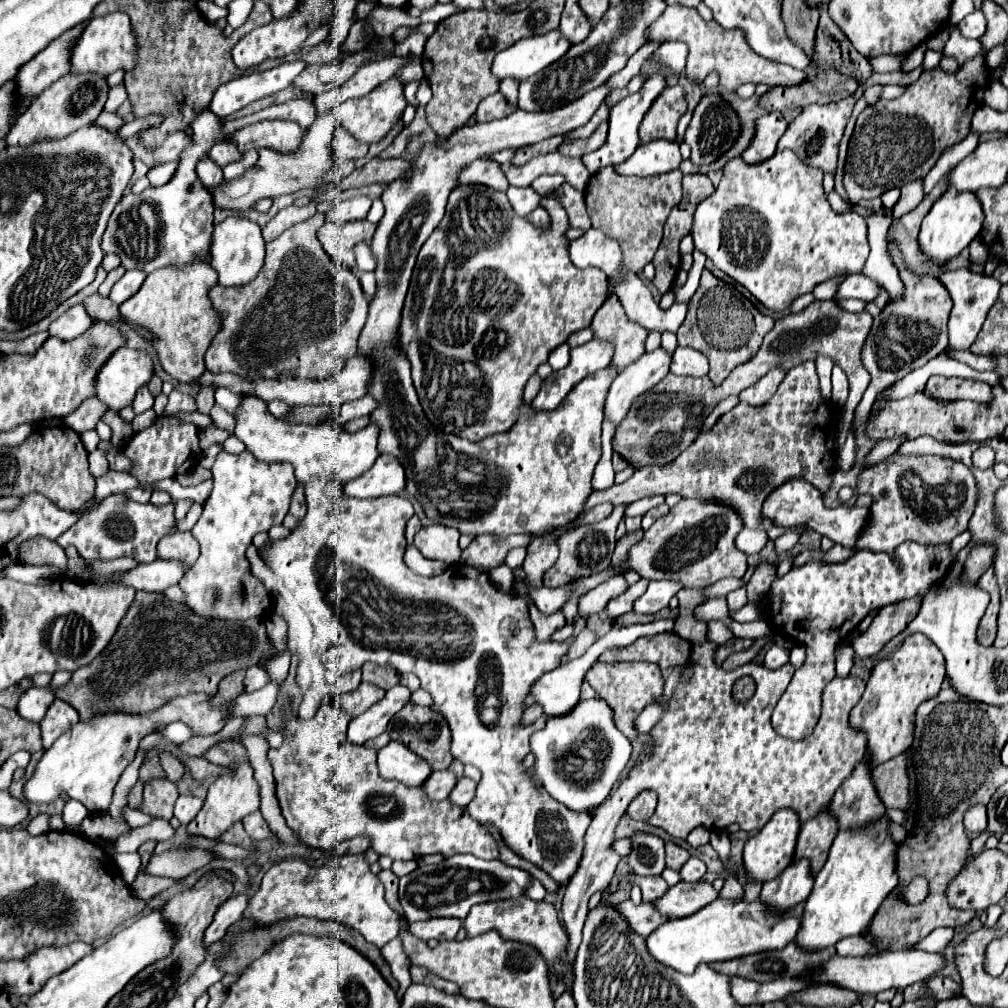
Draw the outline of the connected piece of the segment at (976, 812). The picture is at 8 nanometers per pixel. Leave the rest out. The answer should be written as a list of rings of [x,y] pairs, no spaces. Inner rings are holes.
[[[973,806],[965,814],[965,830],[973,834],[981,834],[987,828],[987,814],[985,806]]]

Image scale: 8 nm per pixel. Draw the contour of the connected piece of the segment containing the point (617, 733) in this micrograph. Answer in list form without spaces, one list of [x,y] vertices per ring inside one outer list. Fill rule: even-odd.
[[[591,698],[591,700],[579,700],[575,704],[573,710],[569,710],[563,716],[551,716],[545,720],[545,726],[541,730],[535,730],[529,738],[531,744],[531,754],[535,756],[535,764],[533,764],[533,778],[561,804],[565,804],[571,810],[593,810],[595,806],[599,806],[611,792],[613,784],[619,780],[623,768],[627,766],[629,758],[631,758],[631,742],[625,738],[625,734],[615,726],[615,718],[613,718],[613,710],[611,706],[601,700],[601,698]],[[587,730],[597,730],[597,736],[607,740],[609,750],[607,756],[603,760],[603,774],[601,778],[594,779],[591,784],[579,786],[567,778],[561,776],[561,772],[557,770],[557,758],[561,758],[569,748],[579,748],[583,744],[583,740],[587,738]]]

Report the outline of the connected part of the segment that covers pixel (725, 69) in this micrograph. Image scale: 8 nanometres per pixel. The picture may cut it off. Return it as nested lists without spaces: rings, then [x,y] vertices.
[[[669,4],[665,12],[645,30],[645,38],[647,42],[659,42],[659,40],[685,42],[689,46],[689,56],[687,56],[687,66],[683,72],[685,72],[685,78],[695,86],[699,86],[709,72],[719,74],[719,84],[725,90],[737,90],[745,82],[767,84],[767,86],[787,86],[787,84],[799,84],[799,80],[805,78],[805,72],[799,72],[787,64],[765,60],[763,56],[755,54],[753,48],[747,44],[743,30],[739,28],[725,30],[715,20],[707,22],[699,16],[697,8]]]

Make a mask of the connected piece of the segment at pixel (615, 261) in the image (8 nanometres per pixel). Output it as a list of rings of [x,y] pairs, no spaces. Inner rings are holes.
[[[593,228],[569,242],[569,256],[571,262],[579,268],[601,268],[607,274],[607,278],[613,278],[621,266],[621,252],[617,240]]]

